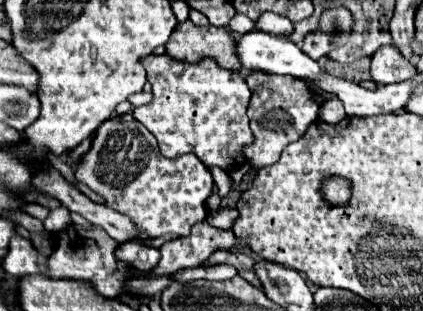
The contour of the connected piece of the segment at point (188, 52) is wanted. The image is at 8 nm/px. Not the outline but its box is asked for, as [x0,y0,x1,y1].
[166,20,248,74]

